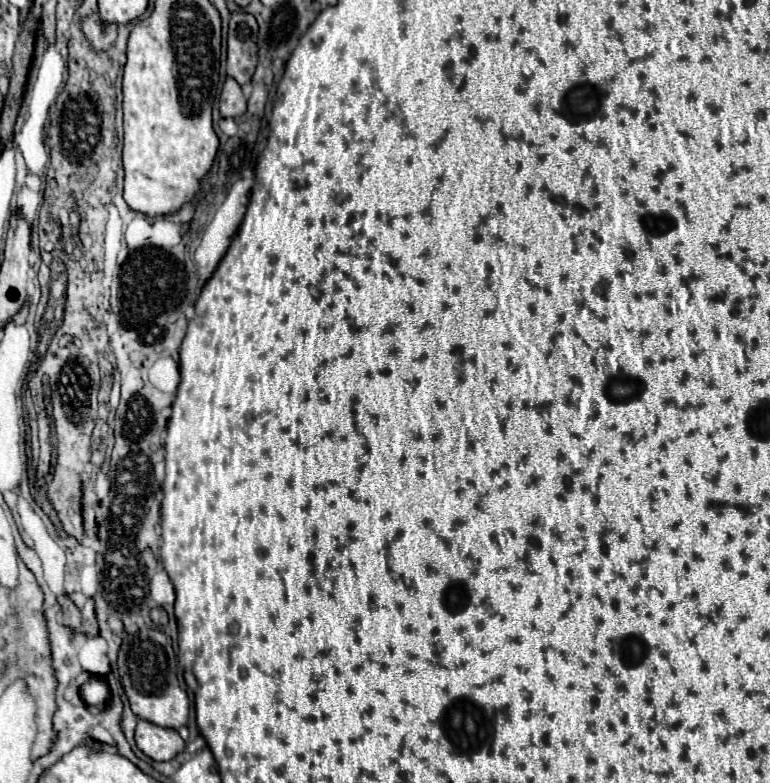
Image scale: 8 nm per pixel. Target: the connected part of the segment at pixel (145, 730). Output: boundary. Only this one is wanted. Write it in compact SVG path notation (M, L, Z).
M138 720L134 738L136 738L138 748L146 756L150 756L152 760L158 760L158 762L174 758L186 746L186 742L180 738L180 734L174 728L162 728L148 720Z

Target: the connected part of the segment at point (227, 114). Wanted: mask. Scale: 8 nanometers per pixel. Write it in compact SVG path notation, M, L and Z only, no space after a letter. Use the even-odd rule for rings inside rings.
M228 76L220 96L220 114L224 118L238 118L244 112L246 112L246 98L240 90L240 84Z

